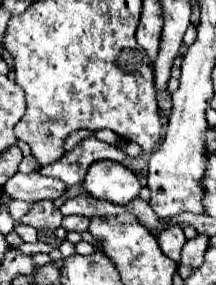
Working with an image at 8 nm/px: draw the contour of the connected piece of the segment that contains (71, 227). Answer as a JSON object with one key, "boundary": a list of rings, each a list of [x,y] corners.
{"boundary":[[[68,215],[62,219],[62,227],[66,231],[86,231],[88,229],[88,217],[82,217],[82,215]]]}

